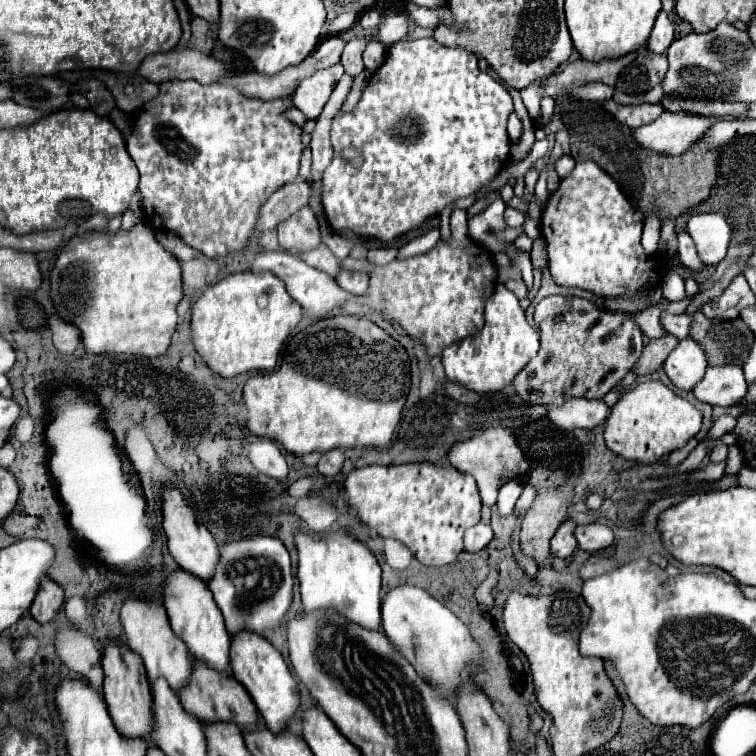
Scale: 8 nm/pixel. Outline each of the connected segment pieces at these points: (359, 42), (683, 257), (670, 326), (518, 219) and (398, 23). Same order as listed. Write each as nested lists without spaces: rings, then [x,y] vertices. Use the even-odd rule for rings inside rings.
[[[370,37],[350,39],[348,41],[348,47],[344,49],[344,55],[342,55],[342,65],[344,65],[344,69],[346,69],[346,73],[350,77],[358,75],[364,69],[364,65],[362,65],[362,51],[364,51],[368,41],[370,41]]]
[[[678,233],[678,249],[676,249],[676,255],[678,255],[680,263],[684,263],[688,269],[700,271],[704,267],[702,261],[698,259],[698,255],[696,255],[694,241],[692,241],[692,237],[688,233]]]
[[[662,311],[660,315],[660,323],[666,329],[666,333],[672,333],[678,339],[688,337],[688,329],[690,329],[690,315],[672,315],[668,311]]]
[[[508,207],[506,213],[504,213],[504,221],[506,221],[508,227],[522,227],[524,219],[526,219],[526,215],[520,215],[520,211],[510,209],[510,207]]]
[[[390,17],[380,23],[380,43],[396,43],[408,35],[408,25],[410,21],[406,17]]]

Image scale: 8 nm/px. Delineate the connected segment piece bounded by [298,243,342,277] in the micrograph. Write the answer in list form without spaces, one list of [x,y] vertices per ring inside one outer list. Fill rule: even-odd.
[[[320,243],[316,249],[310,249],[310,251],[304,251],[304,253],[298,253],[300,259],[304,259],[308,265],[328,273],[330,277],[338,277],[340,271],[342,271],[342,263],[340,259],[334,257],[334,253],[324,245]]]

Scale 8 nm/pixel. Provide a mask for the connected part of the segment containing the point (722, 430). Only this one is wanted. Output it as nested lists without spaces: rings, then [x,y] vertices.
[[[722,415],[722,417],[718,417],[718,419],[714,421],[714,425],[712,425],[710,433],[708,433],[708,439],[720,439],[722,435],[730,433],[734,427],[736,427],[736,417],[732,417],[732,415]]]

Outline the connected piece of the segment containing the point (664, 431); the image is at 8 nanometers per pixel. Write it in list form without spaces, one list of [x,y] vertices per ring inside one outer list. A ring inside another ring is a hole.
[[[646,381],[622,393],[606,419],[606,445],[622,459],[654,465],[672,451],[684,447],[702,427],[702,411],[678,397],[662,381]]]

